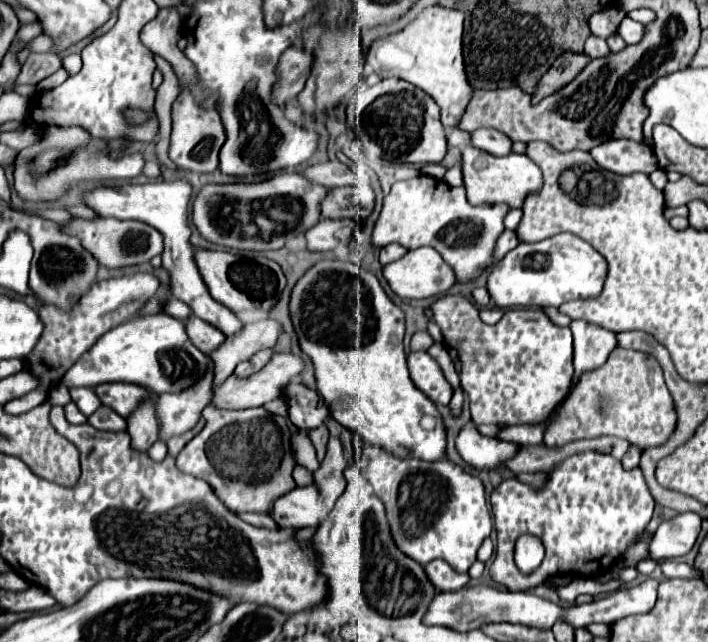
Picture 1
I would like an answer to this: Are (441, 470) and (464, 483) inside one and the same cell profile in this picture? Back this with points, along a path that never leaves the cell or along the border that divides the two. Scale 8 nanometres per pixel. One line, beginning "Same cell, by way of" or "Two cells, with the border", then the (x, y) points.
Same cell, by way of (457, 480)

